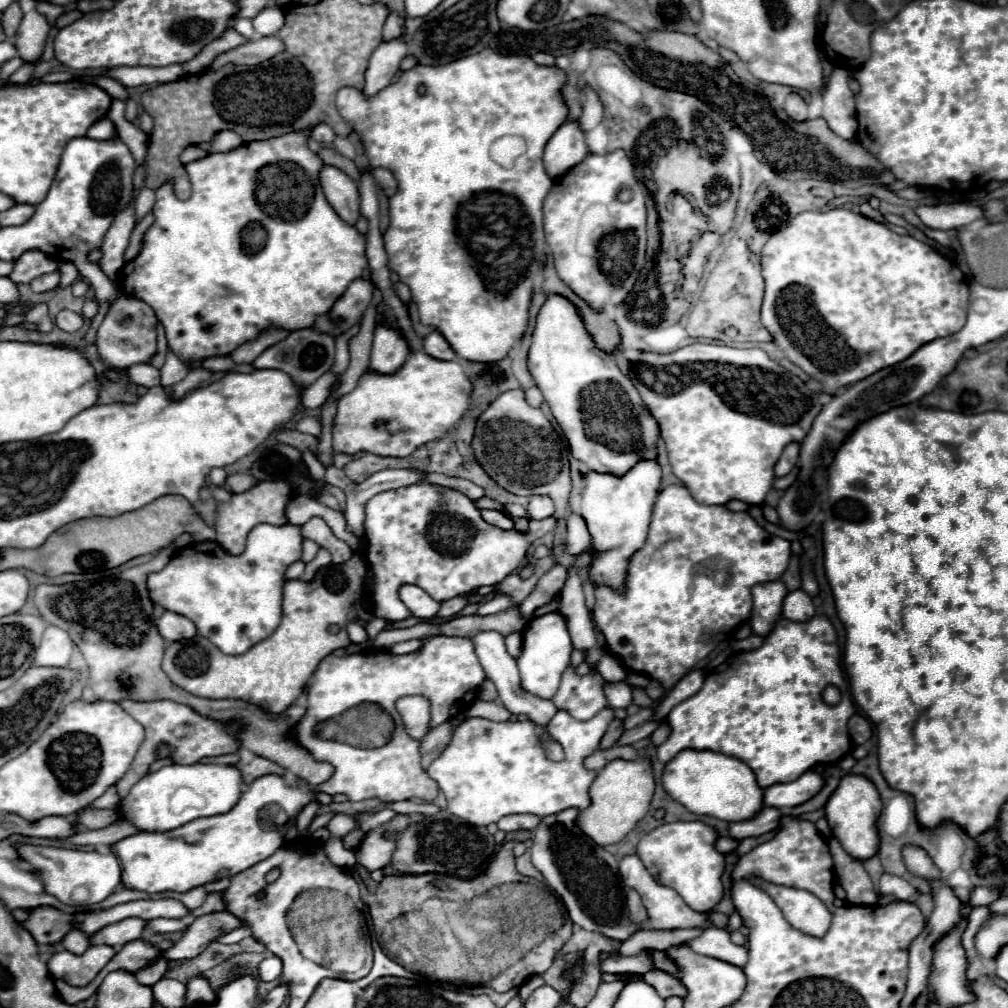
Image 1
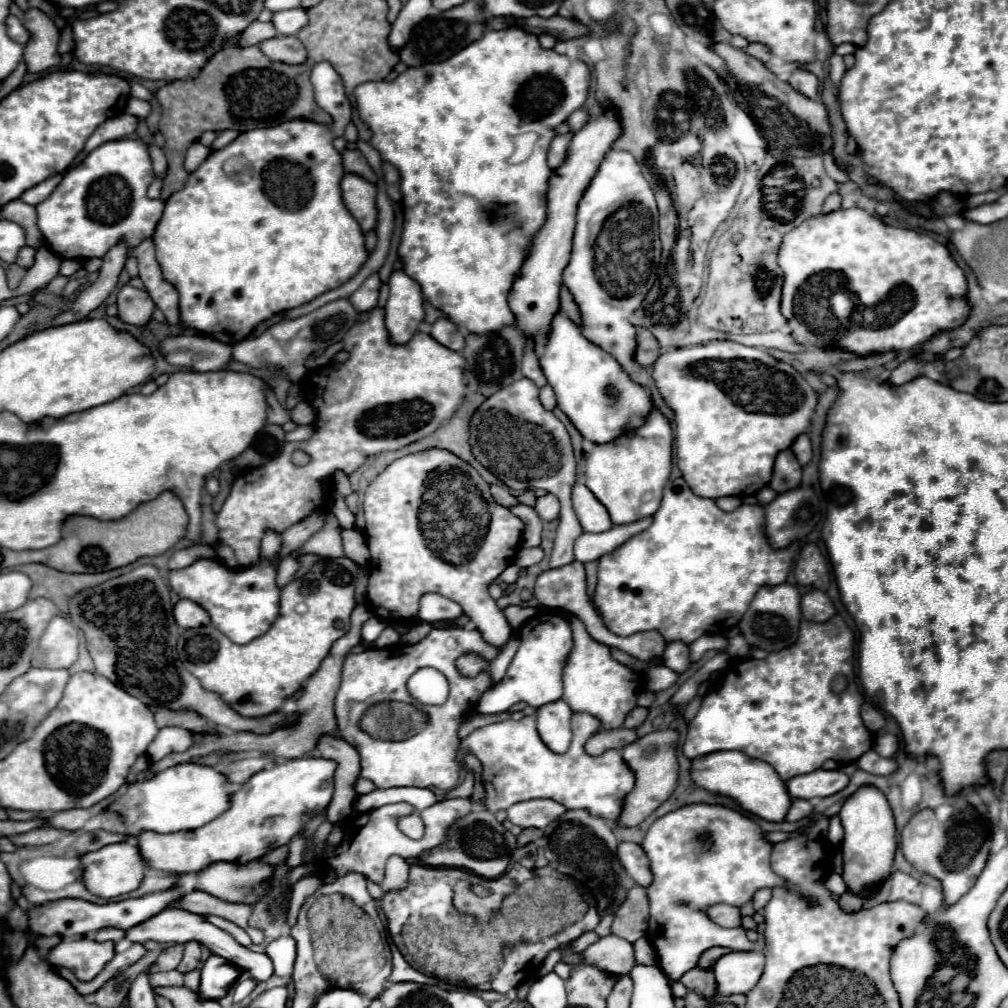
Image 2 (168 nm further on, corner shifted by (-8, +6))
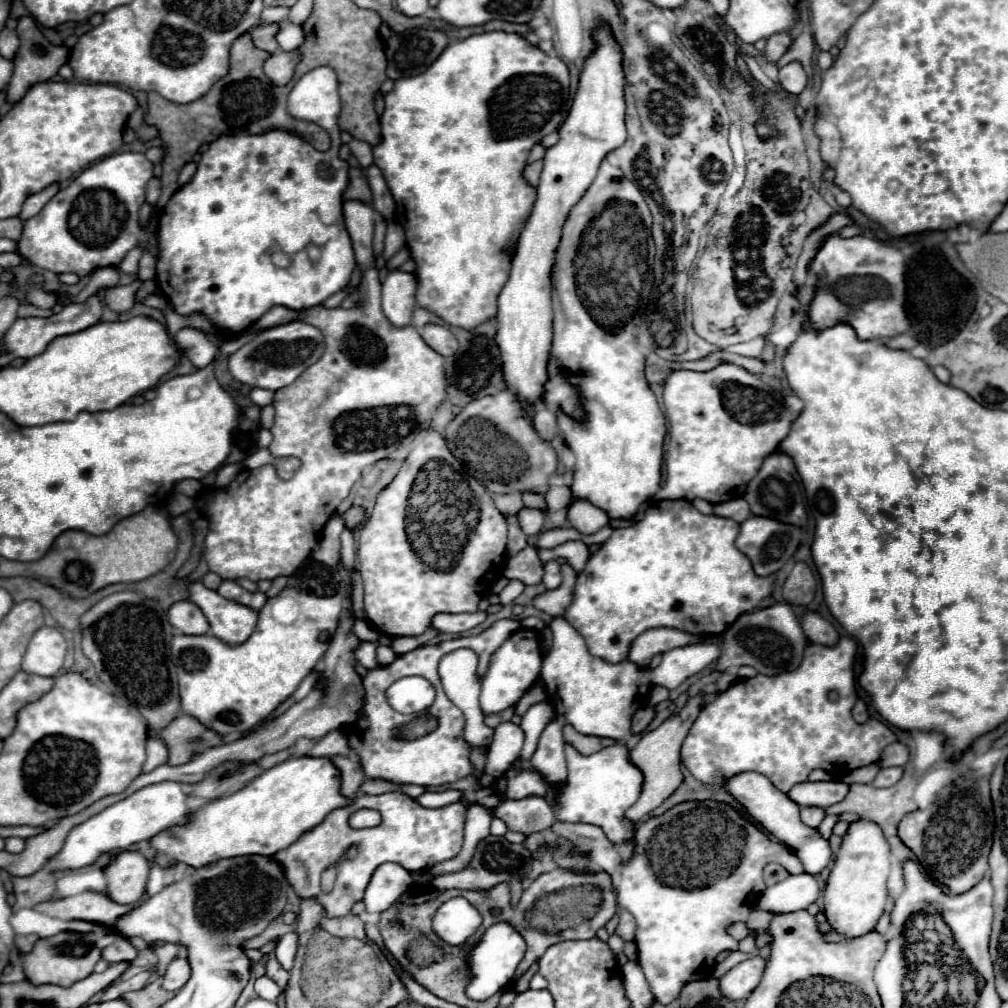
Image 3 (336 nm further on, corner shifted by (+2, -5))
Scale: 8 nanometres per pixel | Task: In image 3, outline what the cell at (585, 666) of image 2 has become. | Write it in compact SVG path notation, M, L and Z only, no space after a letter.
M555 617L549 627L553 631L553 647L545 655L541 669L541 679L547 689L547 701L555 707L557 717L561 717L565 723L571 723L579 733L611 737L615 741L631 735L631 717L641 705L647 703L652 686L673 690L687 677L717 661L721 655L721 649L717 645L701 643L665 651L660 665L655 669L643 669L633 661L613 665L589 655L583 637L563 617Z

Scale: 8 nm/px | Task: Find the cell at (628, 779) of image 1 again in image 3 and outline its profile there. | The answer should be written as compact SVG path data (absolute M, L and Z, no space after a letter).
M703 693L691 697L687 701L687 705L679 711L679 715L671 715L655 731L645 733L641 737L641 741L635 745L635 749L631 749L631 761L645 775L645 783L643 783L641 797L625 813L631 821L641 821L643 817L647 817L655 807L659 807L681 785L683 773L681 773L681 755L679 755L679 749L681 749L681 745L683 745L683 741L685 741L685 737L687 737L693 721L701 713L701 707L703 707Z

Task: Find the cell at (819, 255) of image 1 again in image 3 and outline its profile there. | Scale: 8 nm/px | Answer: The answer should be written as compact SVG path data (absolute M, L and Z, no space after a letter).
M839 235L827 237L823 247L819 249L817 257L809 265L809 273L817 275L821 281L817 285L815 299L809 305L809 323L823 329L829 325L835 325L839 321L847 321L853 325L857 335L861 339L879 339L883 335L891 333L903 333L909 329L909 321L905 315L905 269L907 269L907 259L903 257L901 251L887 247L875 239L867 237L851 237L851 239L841 239Z

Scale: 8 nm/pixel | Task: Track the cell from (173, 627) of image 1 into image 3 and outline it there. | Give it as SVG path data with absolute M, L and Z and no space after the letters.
M177 601L171 605L169 623L185 635L205 635L209 631L209 621L203 611L193 601Z

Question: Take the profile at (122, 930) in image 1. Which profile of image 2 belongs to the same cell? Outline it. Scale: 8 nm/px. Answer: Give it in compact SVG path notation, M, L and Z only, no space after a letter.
M165 908L165 910L161 910L159 914L147 918L145 922L129 928L129 930L125 932L125 938L131 940L131 942L155 940L155 942L161 942L161 944L169 944L169 942L179 942L179 944L183 944L183 942L195 940L195 942L207 946L215 956L221 956L221 958L225 958L229 964L237 966L239 970L247 970L257 982L259 982L259 980L267 980L267 978L273 974L273 964L271 964L271 960L267 958L267 954L255 954L255 952L247 950L247 948L241 946L229 932L215 928L213 924L205 922L201 916L191 914L191 912L187 912L187 910Z

